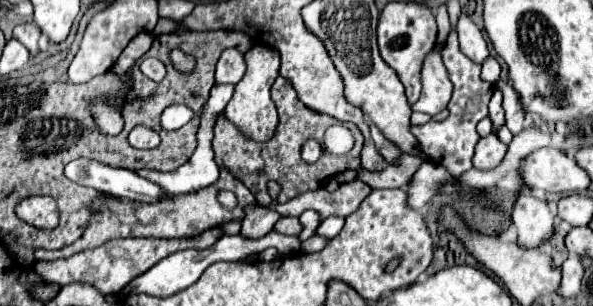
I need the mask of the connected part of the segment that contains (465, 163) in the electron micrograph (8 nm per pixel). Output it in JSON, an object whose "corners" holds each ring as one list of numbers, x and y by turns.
{"corners":[[456,31,450,33,444,49,442,49,442,59,448,69,450,81,454,83,454,93,450,99,450,115,448,119,436,123,428,121,422,127,412,127,412,133,420,141,424,153,438,165,446,167,452,175,462,175,468,169,472,169,472,155,474,147,478,143,478,133,476,133,476,123,488,115,488,101,492,97,492,85,480,79,480,65,472,63,464,53,458,49,458,37]]}

